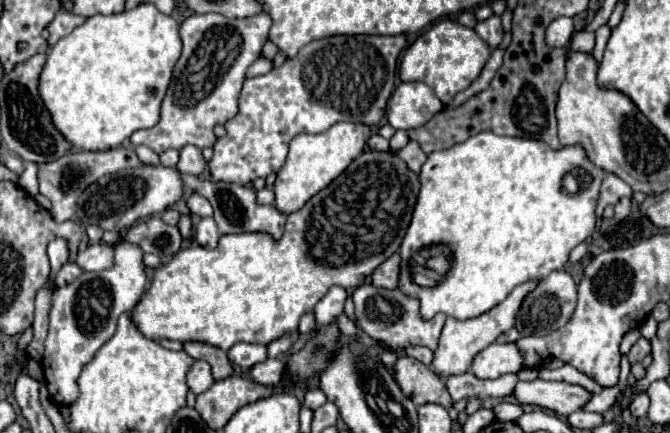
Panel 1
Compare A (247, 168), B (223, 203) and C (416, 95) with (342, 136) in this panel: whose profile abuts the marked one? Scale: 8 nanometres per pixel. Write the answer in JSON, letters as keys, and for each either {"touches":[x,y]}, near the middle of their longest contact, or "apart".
{"A":{"touches":[318,133]},"B":{"touches":[278,210]},"C":"apart"}

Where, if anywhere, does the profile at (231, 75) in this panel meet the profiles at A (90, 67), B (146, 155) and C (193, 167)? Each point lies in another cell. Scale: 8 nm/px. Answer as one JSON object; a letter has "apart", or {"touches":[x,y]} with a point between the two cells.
{"A":{"touches":[167,87]},"B":{"touches":[148,147]},"C":{"touches":[192,145]}}

